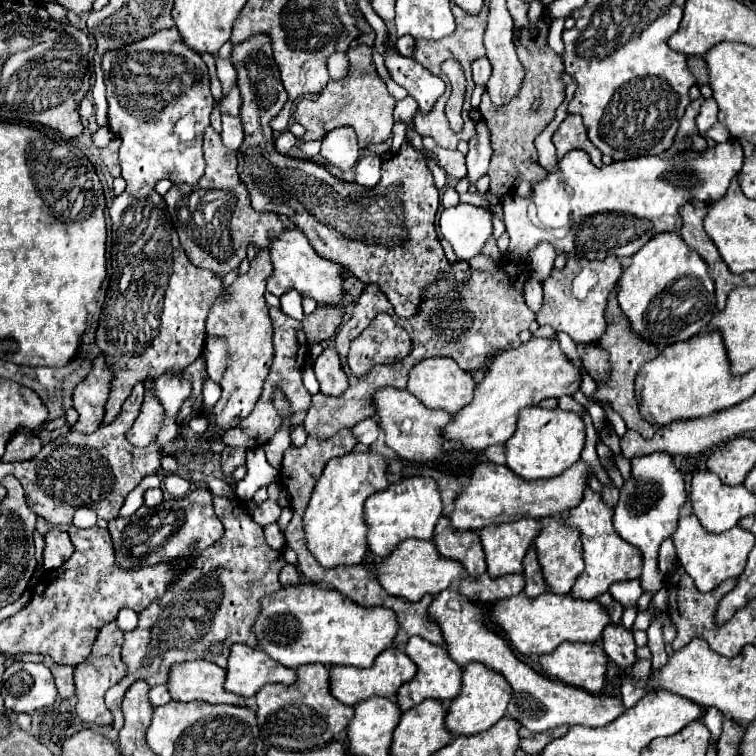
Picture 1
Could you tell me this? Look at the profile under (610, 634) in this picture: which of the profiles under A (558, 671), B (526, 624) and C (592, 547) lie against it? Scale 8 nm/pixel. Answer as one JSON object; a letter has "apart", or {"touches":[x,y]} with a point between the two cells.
{"A":{"touches":[605,652]},"B":{"touches":[603,630]},"C":"apart"}

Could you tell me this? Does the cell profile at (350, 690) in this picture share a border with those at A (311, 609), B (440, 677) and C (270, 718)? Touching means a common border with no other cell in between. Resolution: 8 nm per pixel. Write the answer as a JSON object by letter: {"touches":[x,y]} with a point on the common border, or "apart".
{"A":{"touches":[359,666]},"B":{"touches":[412,677]},"C":{"touches":[333,694]}}

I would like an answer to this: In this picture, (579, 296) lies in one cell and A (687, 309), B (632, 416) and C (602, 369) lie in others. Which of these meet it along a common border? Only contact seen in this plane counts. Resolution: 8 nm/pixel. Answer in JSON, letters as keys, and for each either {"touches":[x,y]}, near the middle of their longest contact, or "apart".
{"A":{"touches":[618,281]},"B":{"touches":[605,318]},"C":{"touches":[586,342]}}

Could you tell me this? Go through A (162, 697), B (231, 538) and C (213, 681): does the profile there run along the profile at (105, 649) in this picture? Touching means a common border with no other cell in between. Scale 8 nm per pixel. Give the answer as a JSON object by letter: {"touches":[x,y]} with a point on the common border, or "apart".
{"A":"apart","B":{"touches":[117,682]},"C":"apart"}

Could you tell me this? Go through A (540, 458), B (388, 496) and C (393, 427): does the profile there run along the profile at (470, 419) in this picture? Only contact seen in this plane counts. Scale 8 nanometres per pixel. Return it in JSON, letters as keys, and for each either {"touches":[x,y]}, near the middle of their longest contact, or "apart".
{"A":{"touches":[517,419]},"B":"apart","C":{"touches":[444,427]}}

